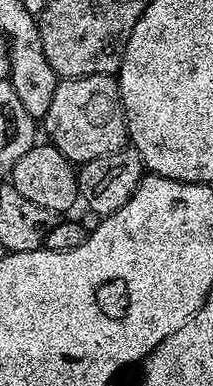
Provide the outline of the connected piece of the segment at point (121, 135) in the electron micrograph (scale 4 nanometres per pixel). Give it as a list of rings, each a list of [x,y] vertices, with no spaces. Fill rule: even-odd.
[[[94,73],[84,77],[69,77],[60,80],[57,95],[53,95],[47,116],[42,118],[41,125],[47,128],[46,140],[68,157],[72,163],[92,161],[101,155],[124,148],[128,144],[127,116],[123,114],[123,100],[119,94],[118,80],[110,73]]]

